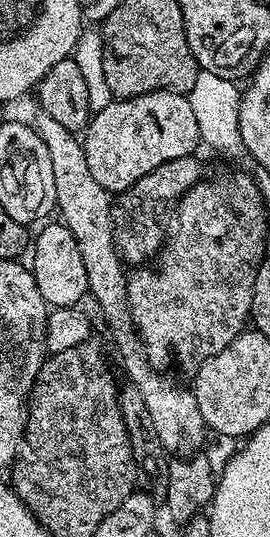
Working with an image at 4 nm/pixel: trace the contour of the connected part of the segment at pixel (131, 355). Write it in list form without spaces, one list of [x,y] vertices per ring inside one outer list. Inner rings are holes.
[[[39,114],[37,118],[37,133],[43,139],[44,145],[48,147],[48,154],[52,159],[53,180],[56,185],[56,211],[60,216],[61,222],[65,223],[68,229],[72,229],[72,237],[76,237],[76,245],[80,245],[80,257],[84,257],[84,273],[88,273],[89,298],[91,300],[94,298],[98,302],[99,309],[108,318],[120,324],[114,329],[114,339],[118,345],[119,353],[122,354],[122,367],[126,370],[125,378],[129,382],[134,383],[136,389],[140,389],[144,402],[148,404],[148,413],[151,414],[152,421],[156,424],[156,433],[160,433],[160,441],[166,446],[167,452],[177,453],[182,457],[201,452],[203,450],[202,442],[205,441],[206,435],[208,436],[208,428],[204,417],[200,417],[200,405],[196,405],[196,397],[193,390],[189,386],[174,387],[173,381],[168,376],[162,375],[166,373],[152,366],[150,360],[146,358],[146,352],[137,331],[134,330],[131,324],[128,324],[130,319],[126,305],[128,271],[127,268],[122,268],[124,259],[120,254],[119,244],[116,242],[111,192],[104,190],[97,183],[96,177],[92,177],[92,172],[88,169],[86,154],[82,148],[82,139],[75,132],[64,129],[64,125],[60,125],[60,121],[52,121],[52,117]]]

